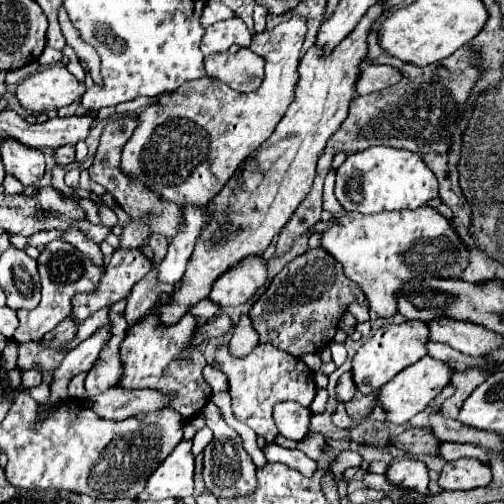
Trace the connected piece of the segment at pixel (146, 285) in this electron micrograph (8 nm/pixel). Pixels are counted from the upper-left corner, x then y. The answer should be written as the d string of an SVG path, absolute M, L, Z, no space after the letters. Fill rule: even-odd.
M143 245L143 255L147 255L147 259L151 259L151 271L139 283L135 283L135 287L131 289L131 295L127 297L125 319L129 325L131 323L135 325L137 319L141 319L149 309L153 309L163 291L173 291L173 285L159 283L159 279L157 279L157 273L159 273L157 263L159 261L155 259L155 255L151 255L147 245Z

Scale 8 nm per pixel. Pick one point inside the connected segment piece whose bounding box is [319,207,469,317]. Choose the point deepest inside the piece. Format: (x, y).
(380, 252)

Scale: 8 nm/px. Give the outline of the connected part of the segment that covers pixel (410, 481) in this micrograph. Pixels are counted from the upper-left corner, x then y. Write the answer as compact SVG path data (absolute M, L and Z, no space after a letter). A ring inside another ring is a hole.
M403 457L395 463L391 463L385 471L385 477L389 483L393 483L395 487L399 487L403 491L409 489L419 495L431 495L431 491L427 489L427 483L429 483L427 467L419 459Z

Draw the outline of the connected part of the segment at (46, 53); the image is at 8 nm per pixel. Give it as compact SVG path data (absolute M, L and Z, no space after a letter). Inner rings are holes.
M46 46L37 61L40 65L52 65L61 61L62 58L63 53L61 51Z

